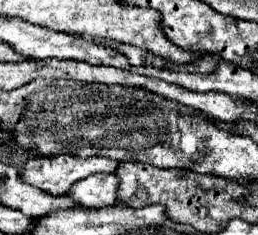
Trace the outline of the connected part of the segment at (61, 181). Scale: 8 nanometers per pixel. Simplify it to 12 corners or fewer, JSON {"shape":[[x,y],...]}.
{"shape":[[68,154],[26,160],[20,178],[62,196],[74,182],[114,172],[112,158]]}

